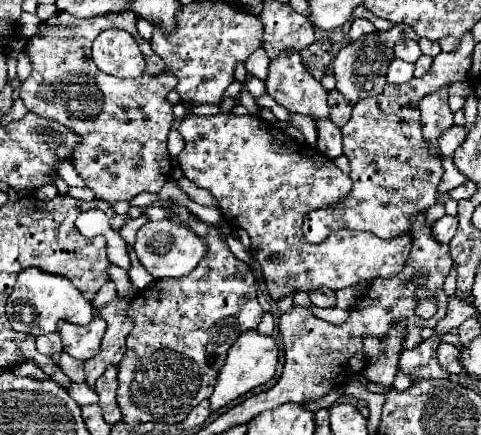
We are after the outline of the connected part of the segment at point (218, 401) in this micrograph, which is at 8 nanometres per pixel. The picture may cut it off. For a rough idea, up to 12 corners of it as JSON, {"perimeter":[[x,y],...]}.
{"perimeter":[[242,332],[210,396],[212,412],[266,384],[278,340]]}

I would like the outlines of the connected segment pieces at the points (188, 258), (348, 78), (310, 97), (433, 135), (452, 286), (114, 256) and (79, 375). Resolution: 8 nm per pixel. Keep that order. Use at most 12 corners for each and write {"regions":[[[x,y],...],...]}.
{"regions":[[[172,220],[148,222],[134,250],[154,278],[180,278],[208,246]],[[396,24],[346,44],[334,58],[336,88],[350,104],[378,96],[400,40]],[[298,52],[270,62],[268,94],[286,108],[330,118],[326,90]],[[448,88],[424,96],[424,138],[432,152],[438,152],[436,138],[454,124],[448,108]],[[458,264],[452,268],[444,282],[447,298],[456,292]],[[108,232],[110,262],[130,270],[126,244],[120,234]],[[60,354],[58,364],[72,382],[84,382],[82,362]]]}

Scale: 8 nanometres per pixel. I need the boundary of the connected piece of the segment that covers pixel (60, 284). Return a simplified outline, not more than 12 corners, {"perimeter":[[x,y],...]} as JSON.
{"perimeter":[[26,268],[6,302],[16,332],[86,326],[92,304],[66,276]]}

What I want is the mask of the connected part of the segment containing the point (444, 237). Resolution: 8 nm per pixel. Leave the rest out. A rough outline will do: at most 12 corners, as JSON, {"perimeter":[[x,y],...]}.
{"perimeter":[[444,216],[432,226],[434,238],[448,244],[456,234],[456,216]]}

